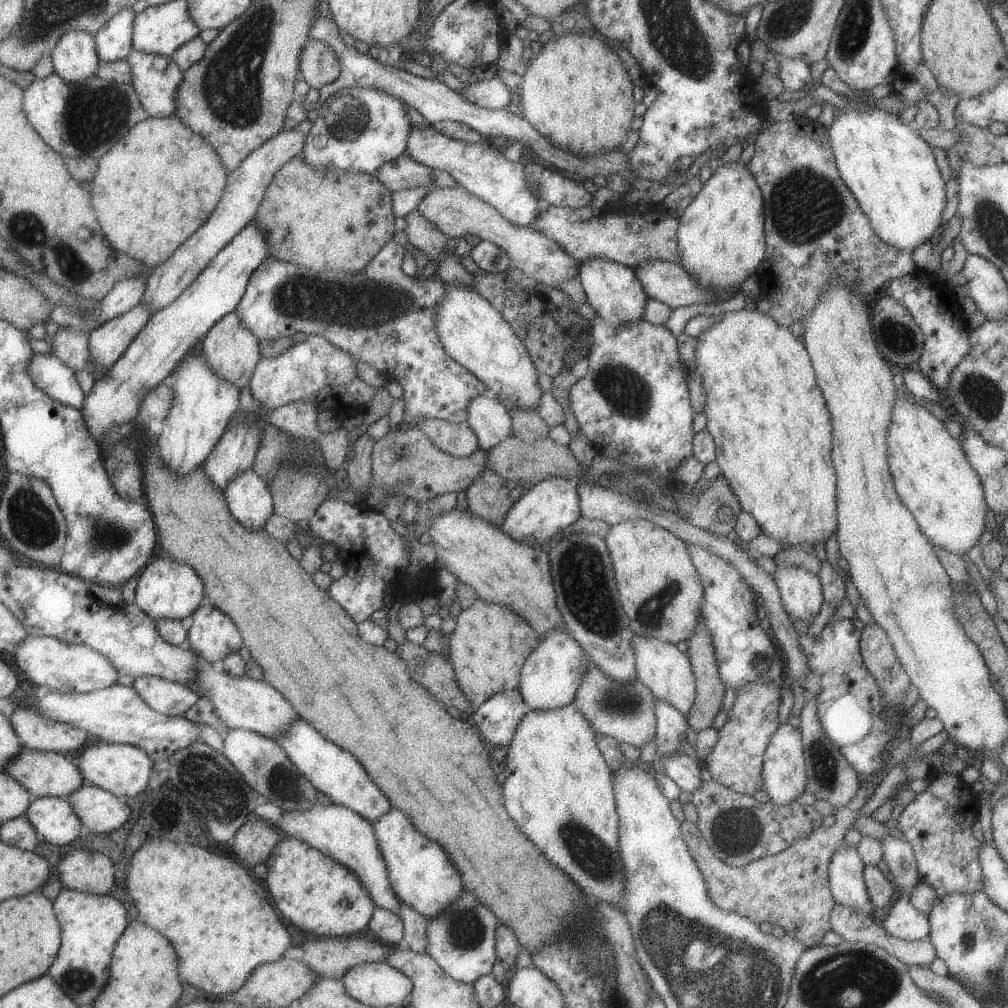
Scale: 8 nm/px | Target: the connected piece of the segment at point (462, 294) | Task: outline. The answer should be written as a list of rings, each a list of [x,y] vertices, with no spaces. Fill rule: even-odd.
[[[449,286],[443,294],[441,302],[435,306],[433,324],[437,330],[437,338],[445,348],[445,354],[469,370],[479,382],[491,390],[499,402],[505,404],[507,410],[511,408],[537,408],[543,392],[537,388],[537,376],[527,348],[515,336],[511,326],[503,320],[503,316],[475,290],[467,286]]]

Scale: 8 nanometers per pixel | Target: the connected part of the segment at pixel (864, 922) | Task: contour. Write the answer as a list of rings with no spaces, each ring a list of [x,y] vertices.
[[[833,906],[833,910],[829,912],[829,924],[831,924],[831,932],[839,934],[839,938],[843,938],[843,942],[865,942],[865,944],[875,944],[879,948],[883,948],[885,952],[889,952],[891,956],[895,956],[899,962],[903,962],[907,968],[909,966],[921,966],[921,968],[927,968],[935,958],[937,958],[937,952],[931,944],[929,938],[925,940],[917,940],[917,942],[905,942],[905,940],[899,940],[891,934],[887,934],[885,928],[877,926],[873,922],[873,916],[867,916],[867,914],[855,914],[853,910],[845,908],[845,906]]]

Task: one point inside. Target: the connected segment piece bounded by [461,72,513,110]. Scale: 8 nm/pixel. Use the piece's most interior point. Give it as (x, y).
(492, 94)

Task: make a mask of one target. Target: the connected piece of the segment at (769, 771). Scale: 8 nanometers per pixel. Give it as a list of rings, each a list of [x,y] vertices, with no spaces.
[[[781,724],[769,738],[769,744],[763,754],[763,790],[767,792],[769,800],[777,806],[791,804],[801,792],[805,792],[807,776],[805,776],[805,754],[803,754],[803,738],[799,728],[791,724]]]

